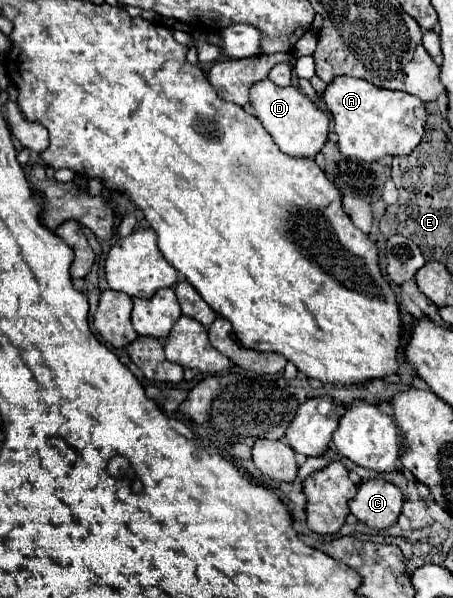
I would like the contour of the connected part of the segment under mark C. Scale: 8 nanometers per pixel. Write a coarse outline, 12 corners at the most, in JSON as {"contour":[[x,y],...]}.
{"contour":[[384,478],[360,482],[350,512],[370,528],[390,528],[402,492]]}

